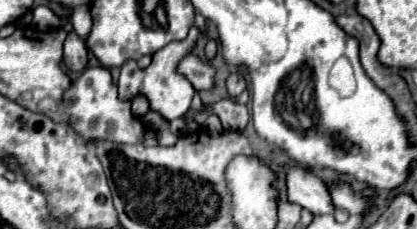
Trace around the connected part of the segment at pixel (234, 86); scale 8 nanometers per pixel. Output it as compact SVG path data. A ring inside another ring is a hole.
M232 73L228 79L226 79L226 91L230 97L238 97L242 91L246 89L246 81L240 73Z

